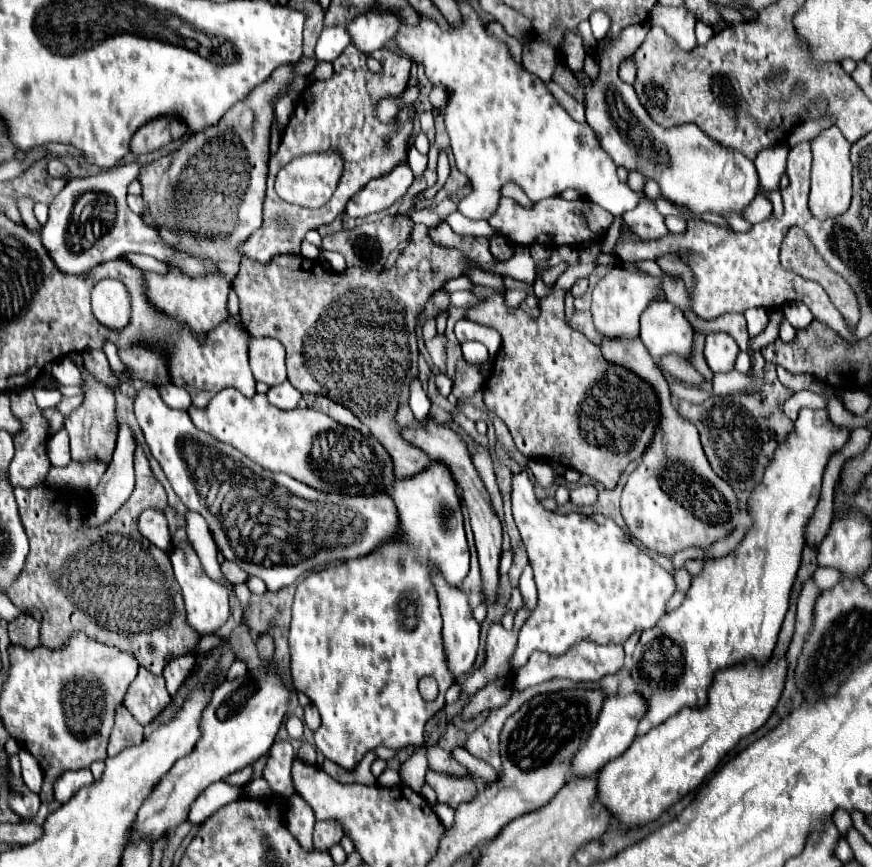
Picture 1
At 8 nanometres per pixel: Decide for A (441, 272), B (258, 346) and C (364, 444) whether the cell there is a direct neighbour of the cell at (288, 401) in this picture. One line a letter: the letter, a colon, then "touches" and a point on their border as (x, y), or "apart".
A: touches (294, 386)
B: touches (278, 384)
C: touches (277, 407)

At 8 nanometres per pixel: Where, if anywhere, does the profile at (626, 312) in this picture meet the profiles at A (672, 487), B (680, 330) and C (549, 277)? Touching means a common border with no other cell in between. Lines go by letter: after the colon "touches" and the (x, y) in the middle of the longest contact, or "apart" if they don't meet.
A: touches (618, 338)
B: touches (641, 315)
C: apart

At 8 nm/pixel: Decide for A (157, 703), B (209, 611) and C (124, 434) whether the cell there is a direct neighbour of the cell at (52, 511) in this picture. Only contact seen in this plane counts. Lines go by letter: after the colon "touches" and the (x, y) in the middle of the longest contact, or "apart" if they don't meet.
A: touches (151, 671)
B: touches (182, 597)
C: touches (123, 503)

